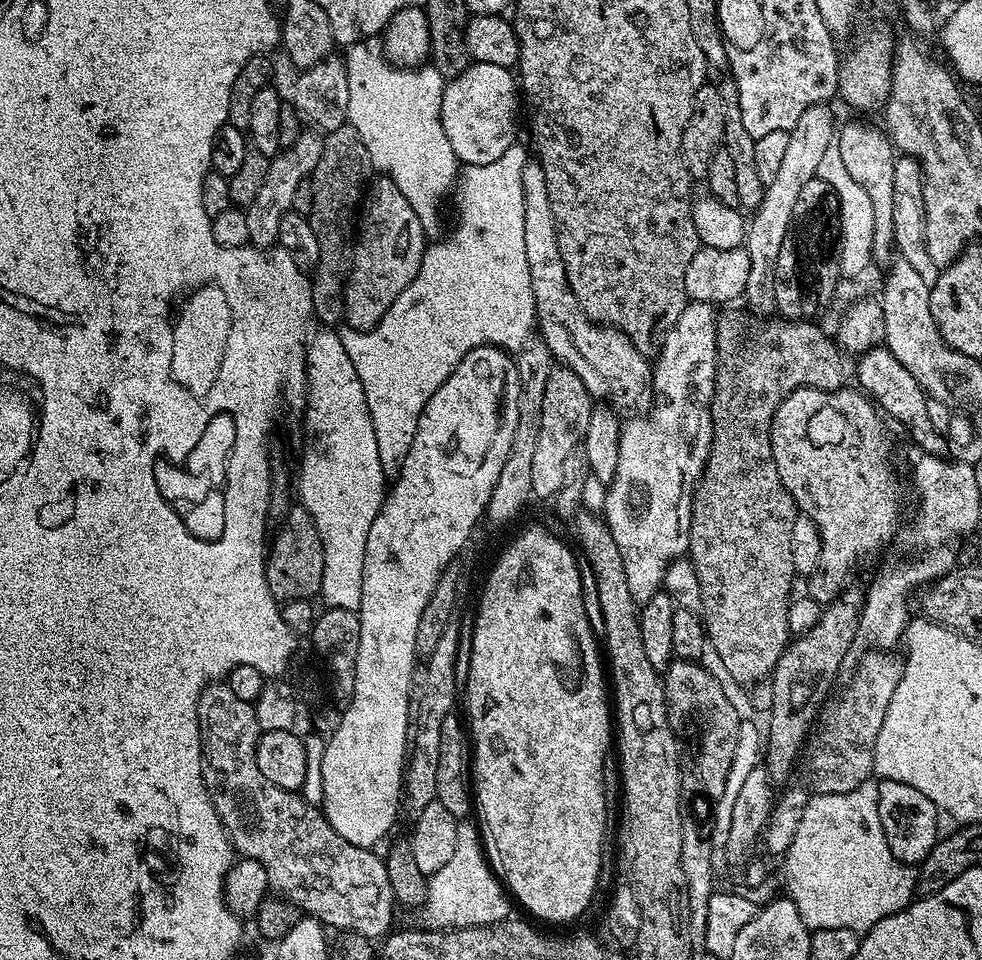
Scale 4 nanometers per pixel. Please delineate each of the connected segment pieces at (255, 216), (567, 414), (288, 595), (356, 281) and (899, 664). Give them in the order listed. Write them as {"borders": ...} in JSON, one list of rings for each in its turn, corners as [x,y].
{"borders":[[[[304,130],[298,140],[289,148],[285,148],[271,157],[268,162],[268,173],[262,190],[246,205],[246,226],[250,226],[250,241],[261,250],[268,250],[279,241],[280,223],[286,213],[292,211],[294,194],[304,180],[309,179],[312,171],[318,166],[318,158],[322,158],[324,136],[316,130]]],[[[554,366],[550,378],[546,381],[543,395],[541,430],[535,447],[534,459],[531,460],[532,496],[541,496],[546,502],[551,501],[562,489],[562,473],[565,459],[581,443],[584,428],[590,422],[594,407],[594,398],[586,390],[584,377],[579,371],[568,366]]],[[[302,506],[289,507],[283,517],[284,525],[280,528],[280,533],[276,536],[276,541],[271,541],[270,551],[266,556],[266,567],[264,577],[268,580],[268,588],[277,601],[286,600],[312,600],[320,592],[322,578],[324,577],[324,543],[318,534],[318,526],[314,518]]],[[[383,174],[377,175],[367,185],[362,197],[362,207],[358,212],[358,235],[354,240],[352,274],[348,277],[348,285],[344,291],[344,320],[347,327],[365,332],[383,318],[390,306],[394,304],[394,298],[398,298],[398,294],[402,294],[402,290],[406,290],[406,286],[410,286],[410,282],[418,274],[425,247],[426,237],[422,224],[418,222],[418,214],[414,214],[414,206],[406,202],[402,190],[394,186],[391,178]]],[[[888,650],[865,652],[868,653],[856,664],[852,681],[844,688],[844,697],[829,712],[827,709],[819,721],[820,733],[808,756],[806,784],[813,793],[846,794],[873,775],[878,730],[882,730],[882,718],[886,718],[890,698],[894,698],[905,674],[904,661],[899,655],[891,656]]]]}

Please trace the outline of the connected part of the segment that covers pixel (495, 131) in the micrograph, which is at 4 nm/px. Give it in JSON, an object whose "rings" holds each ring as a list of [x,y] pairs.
{"rings":[[[471,63],[462,74],[447,81],[442,100],[442,124],[446,138],[450,140],[451,149],[457,161],[463,165],[486,165],[502,158],[502,154],[517,141],[516,110],[520,92],[518,82],[511,69],[490,63]]]}

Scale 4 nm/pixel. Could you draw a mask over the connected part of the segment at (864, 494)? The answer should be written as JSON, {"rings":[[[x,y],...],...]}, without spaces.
{"rings":[[[841,386],[830,392],[820,388],[799,388],[781,402],[772,419],[772,457],[782,478],[782,486],[792,496],[797,509],[814,522],[822,542],[818,566],[807,577],[807,595],[827,606],[844,591],[852,571],[863,560],[876,556],[888,543],[895,541],[900,524],[900,503],[904,492],[900,480],[888,461],[888,432],[877,405],[863,391]]]}

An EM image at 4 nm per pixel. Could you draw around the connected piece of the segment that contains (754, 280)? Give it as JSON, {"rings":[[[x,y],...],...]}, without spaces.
{"rings":[[[827,103],[815,104],[798,118],[798,122],[788,133],[786,154],[782,157],[782,167],[774,182],[764,189],[764,197],[760,205],[751,213],[747,221],[747,232],[742,245],[750,258],[749,277],[746,278],[746,288],[743,299],[756,312],[764,312],[773,307],[772,283],[778,262],[778,250],[782,250],[782,242],[786,238],[786,230],[790,226],[790,218],[794,215],[794,202],[798,202],[798,194],[802,194],[802,186],[806,182],[817,179],[816,171],[822,163],[826,150],[834,144],[834,124],[832,128],[832,112]]]}

